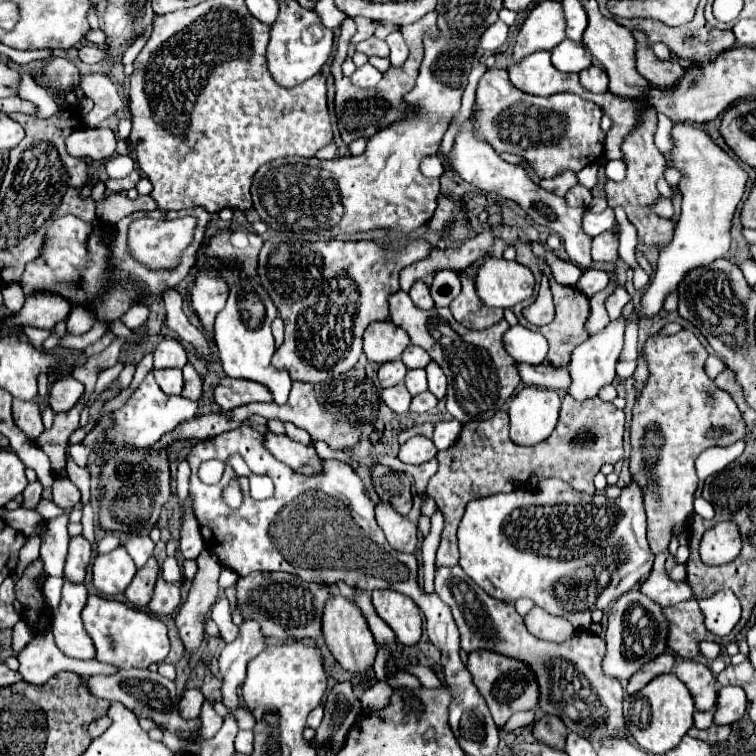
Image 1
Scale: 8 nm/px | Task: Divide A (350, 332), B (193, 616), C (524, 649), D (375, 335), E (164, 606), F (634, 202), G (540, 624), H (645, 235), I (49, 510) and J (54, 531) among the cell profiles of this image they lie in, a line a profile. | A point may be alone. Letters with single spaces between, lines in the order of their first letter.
A
B
C
D
E
F H
G
I
J

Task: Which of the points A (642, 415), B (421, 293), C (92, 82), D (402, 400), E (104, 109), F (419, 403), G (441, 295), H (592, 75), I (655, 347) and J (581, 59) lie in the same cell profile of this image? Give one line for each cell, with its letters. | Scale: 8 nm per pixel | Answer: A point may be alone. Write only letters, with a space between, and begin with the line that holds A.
A I
B
C E
D
F
G
H
J

